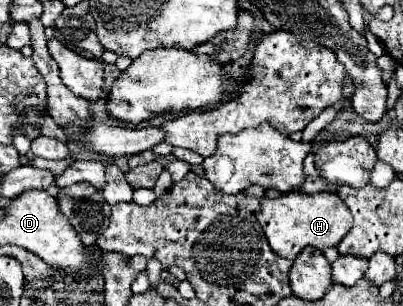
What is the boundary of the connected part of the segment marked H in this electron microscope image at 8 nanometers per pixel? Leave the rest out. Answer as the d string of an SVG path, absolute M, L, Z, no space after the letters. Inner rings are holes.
M296 191L282 193L282 197L278 199L262 197L258 223L262 225L264 235L274 253L286 259L294 259L304 247L316 247L320 251L336 247L352 227L352 213L344 205L344 201L332 191L324 191L318 195L306 195Z

